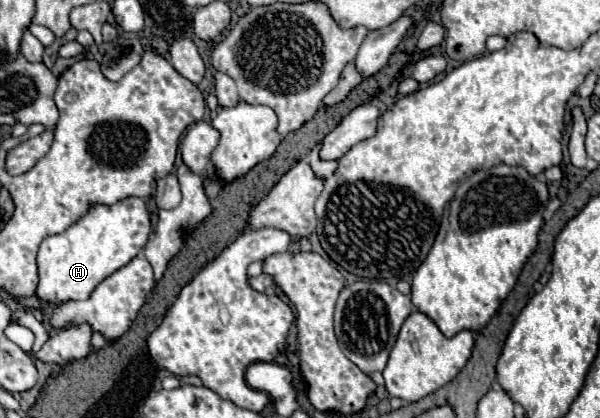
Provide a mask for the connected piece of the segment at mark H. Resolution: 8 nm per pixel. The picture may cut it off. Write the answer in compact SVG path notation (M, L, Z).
M129 196L117 204L93 204L65 232L47 236L37 254L39 286L37 296L61 304L67 300L87 300L95 286L115 270L131 262L147 244L151 232L149 210L137 196Z

